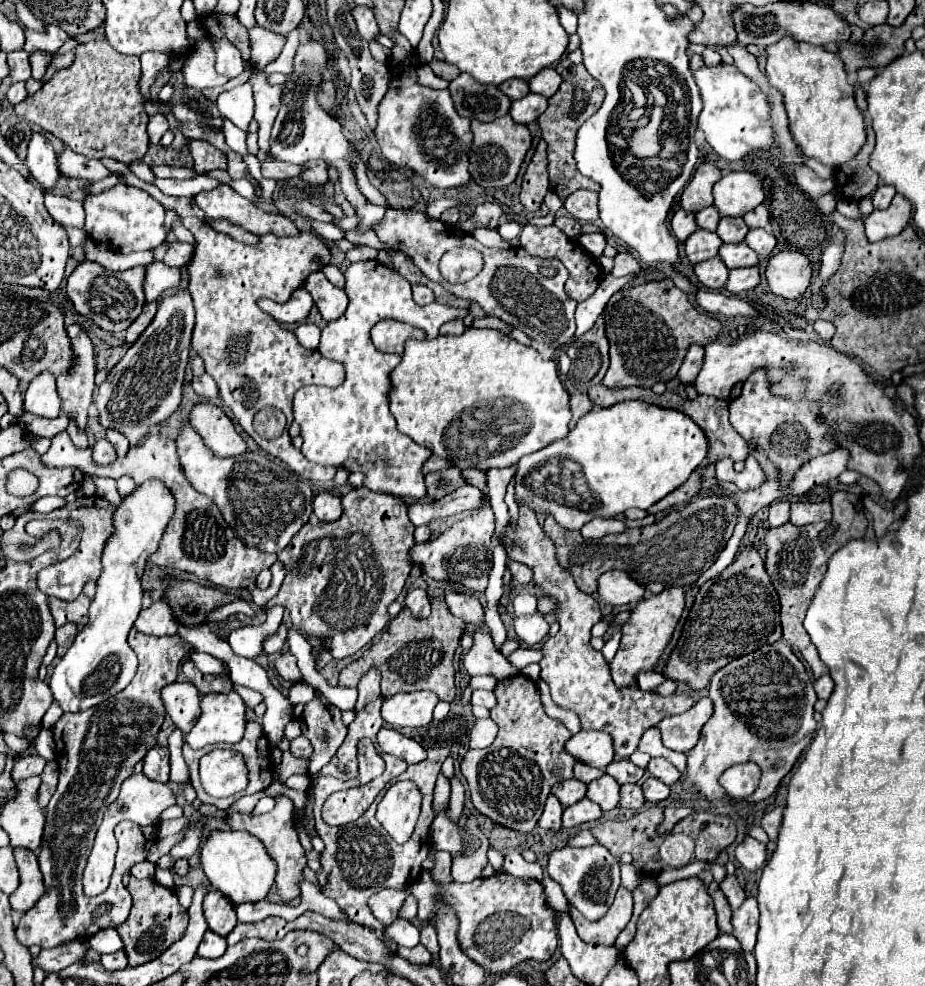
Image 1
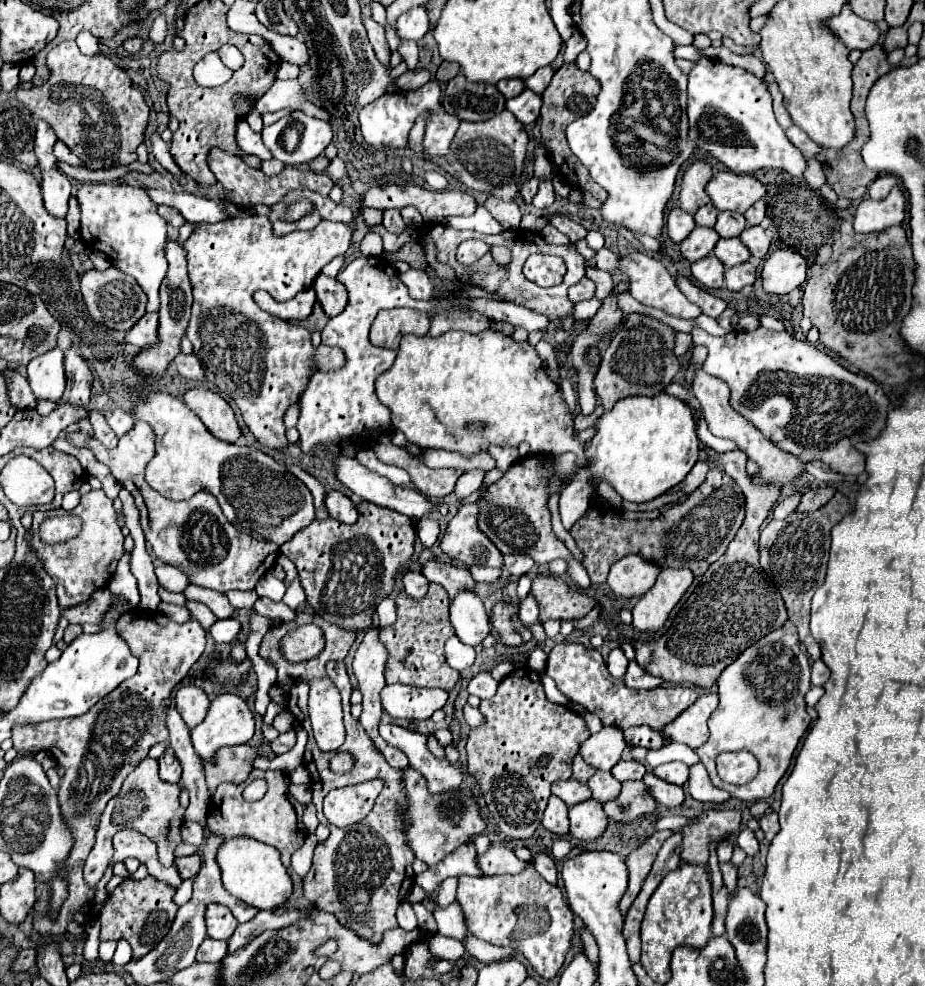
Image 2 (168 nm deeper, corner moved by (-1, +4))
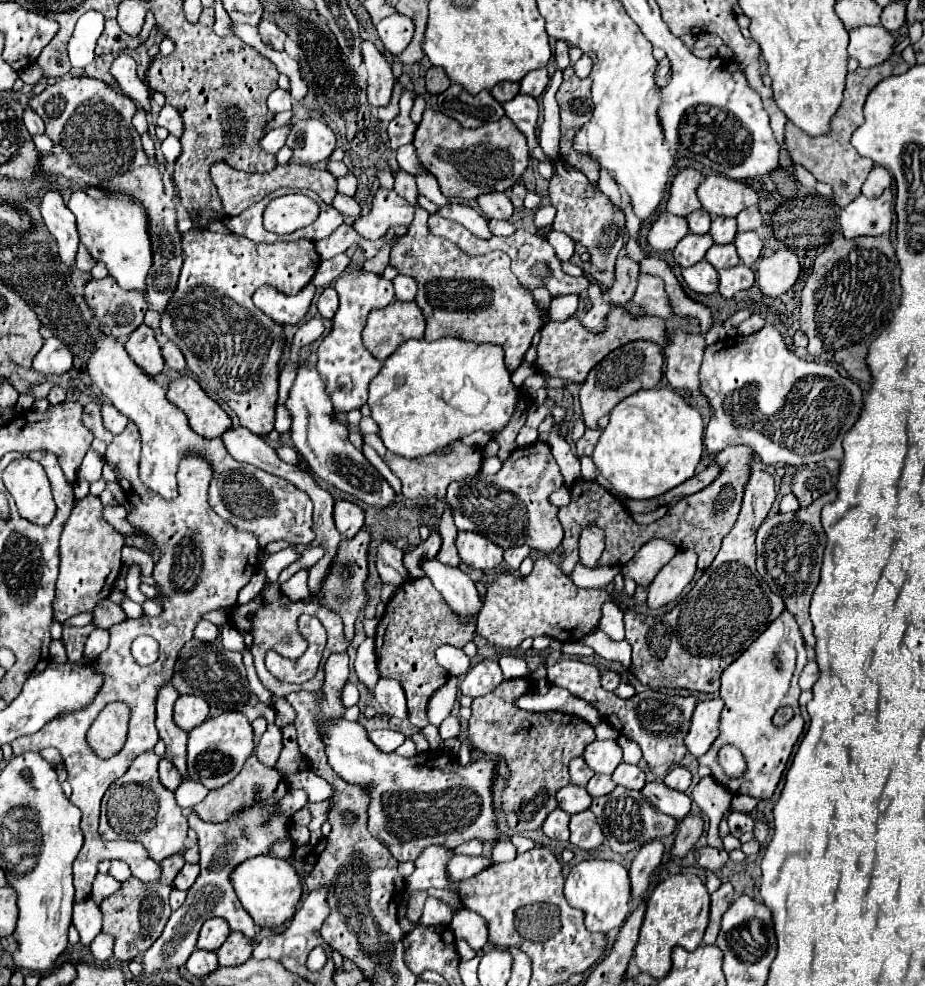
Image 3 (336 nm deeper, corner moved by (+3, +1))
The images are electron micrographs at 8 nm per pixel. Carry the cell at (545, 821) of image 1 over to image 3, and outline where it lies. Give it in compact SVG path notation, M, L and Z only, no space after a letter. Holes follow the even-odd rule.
M561 808L553 810L547 820L543 822L543 832L549 836L549 838L555 838L555 840L569 840L569 814L563 812Z

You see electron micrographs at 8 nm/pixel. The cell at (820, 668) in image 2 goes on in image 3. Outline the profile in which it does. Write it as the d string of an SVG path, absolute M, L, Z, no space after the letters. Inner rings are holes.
M807 662L807 666L803 668L803 672L801 672L801 676L799 676L799 688L801 690L811 690L813 688L813 684L817 682L817 678L819 678L819 666L817 666L817 662Z

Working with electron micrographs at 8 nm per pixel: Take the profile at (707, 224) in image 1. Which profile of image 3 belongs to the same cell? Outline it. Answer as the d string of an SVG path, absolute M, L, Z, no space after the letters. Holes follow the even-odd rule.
M699 208L687 216L687 222L689 222L691 234L707 234L709 226L711 226L711 216L703 208Z

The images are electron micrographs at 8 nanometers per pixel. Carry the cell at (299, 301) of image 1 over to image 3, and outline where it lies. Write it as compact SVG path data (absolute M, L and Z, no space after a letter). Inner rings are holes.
M307 284L299 294L287 296L273 286L261 286L253 294L255 306L265 312L271 320L279 324L299 324L307 314L307 308L313 300L315 286Z

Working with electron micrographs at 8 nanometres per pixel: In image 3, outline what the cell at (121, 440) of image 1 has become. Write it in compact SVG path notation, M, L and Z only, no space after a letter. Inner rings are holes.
M103 402L101 412L103 412L103 424L105 424L105 428L107 428L111 434L119 434L121 430L125 430L125 426L127 426L129 420L127 420L127 416L123 416L113 404Z

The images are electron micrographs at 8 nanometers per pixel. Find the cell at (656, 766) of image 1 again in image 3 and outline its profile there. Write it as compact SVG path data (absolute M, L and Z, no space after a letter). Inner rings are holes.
M675 766L675 768L663 778L663 782L665 782L669 788L673 788L673 790L687 792L687 788L689 788L691 782L693 782L693 776L691 776L691 772L689 772L687 768Z

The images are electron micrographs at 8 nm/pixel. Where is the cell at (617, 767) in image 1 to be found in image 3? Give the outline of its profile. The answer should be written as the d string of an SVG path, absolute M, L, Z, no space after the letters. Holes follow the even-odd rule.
M621 762L617 766L617 770L613 772L613 782L621 784L625 788L633 788L633 790L641 790L645 786L645 772L639 766L633 764L625 764Z

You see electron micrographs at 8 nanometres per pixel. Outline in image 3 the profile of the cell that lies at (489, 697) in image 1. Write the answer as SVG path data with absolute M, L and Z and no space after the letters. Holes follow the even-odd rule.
M481 660L469 668L469 672L463 676L459 690L465 696L477 698L493 692L503 682L501 668L495 660Z

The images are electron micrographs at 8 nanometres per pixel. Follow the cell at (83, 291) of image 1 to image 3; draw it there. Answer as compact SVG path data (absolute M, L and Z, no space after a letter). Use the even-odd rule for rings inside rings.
M111 276L103 280L89 280L85 286L85 300L89 308L95 312L95 316L101 320L101 324L107 326L115 338L127 338L137 326L143 324L147 312L147 300L143 292L131 294L129 290L123 290Z

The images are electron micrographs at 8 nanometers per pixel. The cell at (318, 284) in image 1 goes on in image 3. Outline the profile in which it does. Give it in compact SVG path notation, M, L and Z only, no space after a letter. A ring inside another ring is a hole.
M325 288L323 294L319 296L317 300L317 308L319 308L319 314L323 318L331 318L335 312L337 312L337 306L339 306L339 298L337 298L337 292L333 288Z

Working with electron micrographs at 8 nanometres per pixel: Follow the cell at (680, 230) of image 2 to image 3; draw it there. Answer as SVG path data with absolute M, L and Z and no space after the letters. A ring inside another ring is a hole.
M663 212L659 214L659 218L653 222L649 234L647 234L647 242L653 250L657 252L667 252L673 250L677 246L677 242L689 234L685 218L679 218L675 214Z

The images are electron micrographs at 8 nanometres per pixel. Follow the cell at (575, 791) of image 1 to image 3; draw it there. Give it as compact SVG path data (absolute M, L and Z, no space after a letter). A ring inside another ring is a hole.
M565 786L557 792L557 802L559 802L559 808L565 810L567 814L577 814L581 810L587 810L591 806L591 796L585 788L581 786Z

